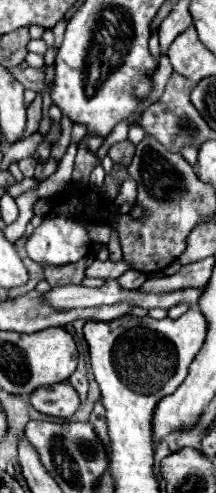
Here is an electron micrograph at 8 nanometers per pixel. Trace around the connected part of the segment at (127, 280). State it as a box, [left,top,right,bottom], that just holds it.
[118,269,146,289]

